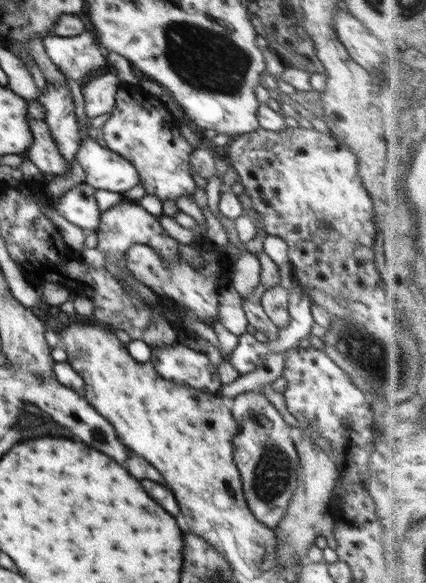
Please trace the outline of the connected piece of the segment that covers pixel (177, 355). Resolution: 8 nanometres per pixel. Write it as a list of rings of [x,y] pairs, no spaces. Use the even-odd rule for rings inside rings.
[[[180,341],[172,345],[163,345],[160,347],[153,347],[153,356],[150,361],[154,369],[164,378],[170,381],[176,381],[190,388],[199,389],[206,393],[219,393],[222,384],[218,377],[217,367],[213,365],[207,355],[198,353],[190,347],[181,344]]]

